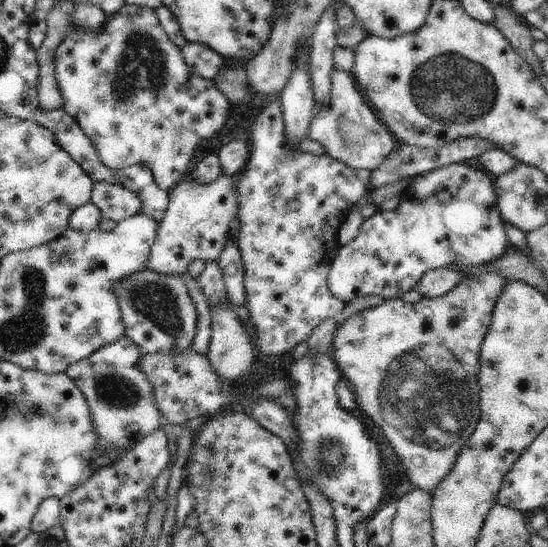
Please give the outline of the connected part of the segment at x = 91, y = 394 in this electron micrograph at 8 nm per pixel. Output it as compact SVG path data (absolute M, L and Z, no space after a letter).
M124 334L113 345L79 360L66 371L67 377L83 392L90 407L94 430L98 442L101 442L97 454L117 447L120 456L123 456L163 426L152 387L137 367L140 356L135 344Z

